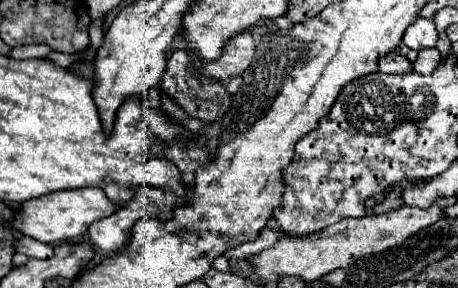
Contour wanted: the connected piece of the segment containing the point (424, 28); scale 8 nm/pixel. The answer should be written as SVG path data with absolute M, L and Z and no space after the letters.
M421 17L407 27L407 33L403 33L403 43L415 51L435 47L437 39L439 35L437 35L435 23L431 19L421 19Z

